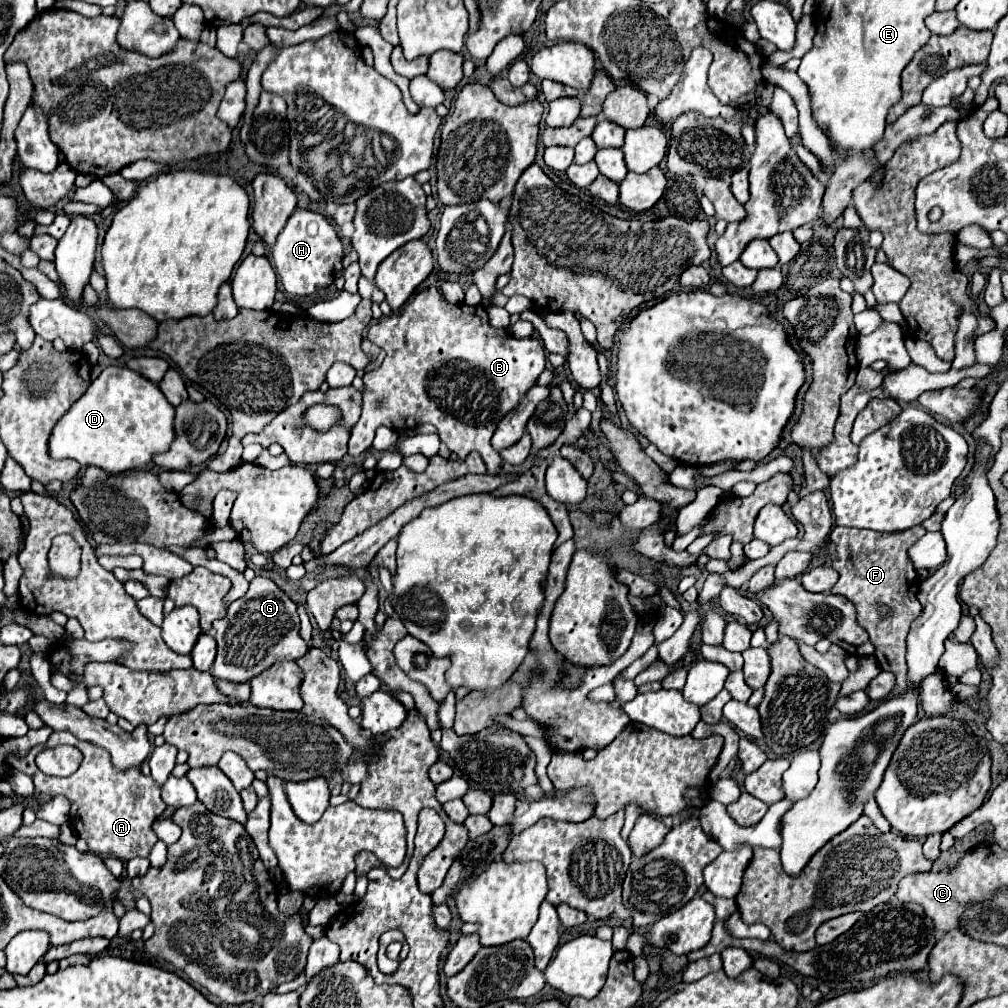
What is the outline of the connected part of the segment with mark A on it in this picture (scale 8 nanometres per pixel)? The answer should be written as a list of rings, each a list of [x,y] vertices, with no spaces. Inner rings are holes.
[[[52,733],[44,745],[36,745],[28,757],[16,759],[12,757],[12,765],[16,771],[22,771],[32,777],[36,789],[40,793],[46,793],[50,797],[64,795],[70,803],[70,823],[76,829],[78,837],[88,843],[88,849],[96,855],[114,855],[122,859],[124,863],[134,857],[150,857],[150,851],[158,837],[152,831],[152,821],[166,809],[166,803],[160,797],[160,787],[152,781],[142,781],[141,771],[138,768],[126,770],[125,772],[112,767],[110,753],[94,745],[90,741],[82,741],[74,737],[72,733]],[[54,745],[74,745],[82,751],[84,759],[78,767],[78,773],[72,777],[52,777],[38,771],[34,759],[40,751],[54,747]]]

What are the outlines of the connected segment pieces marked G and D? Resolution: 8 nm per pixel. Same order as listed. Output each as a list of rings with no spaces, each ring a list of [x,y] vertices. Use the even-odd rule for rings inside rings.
[[[254,577],[244,597],[230,605],[224,619],[214,623],[214,637],[218,641],[218,655],[214,659],[214,679],[230,683],[246,683],[258,673],[266,671],[278,661],[294,661],[308,651],[306,641],[300,637],[298,605],[268,577]]]
[[[106,367],[92,381],[84,397],[58,421],[50,437],[54,459],[76,459],[82,467],[94,465],[106,473],[124,473],[152,463],[152,457],[166,453],[176,439],[176,407],[168,403],[160,387],[128,367]]]

